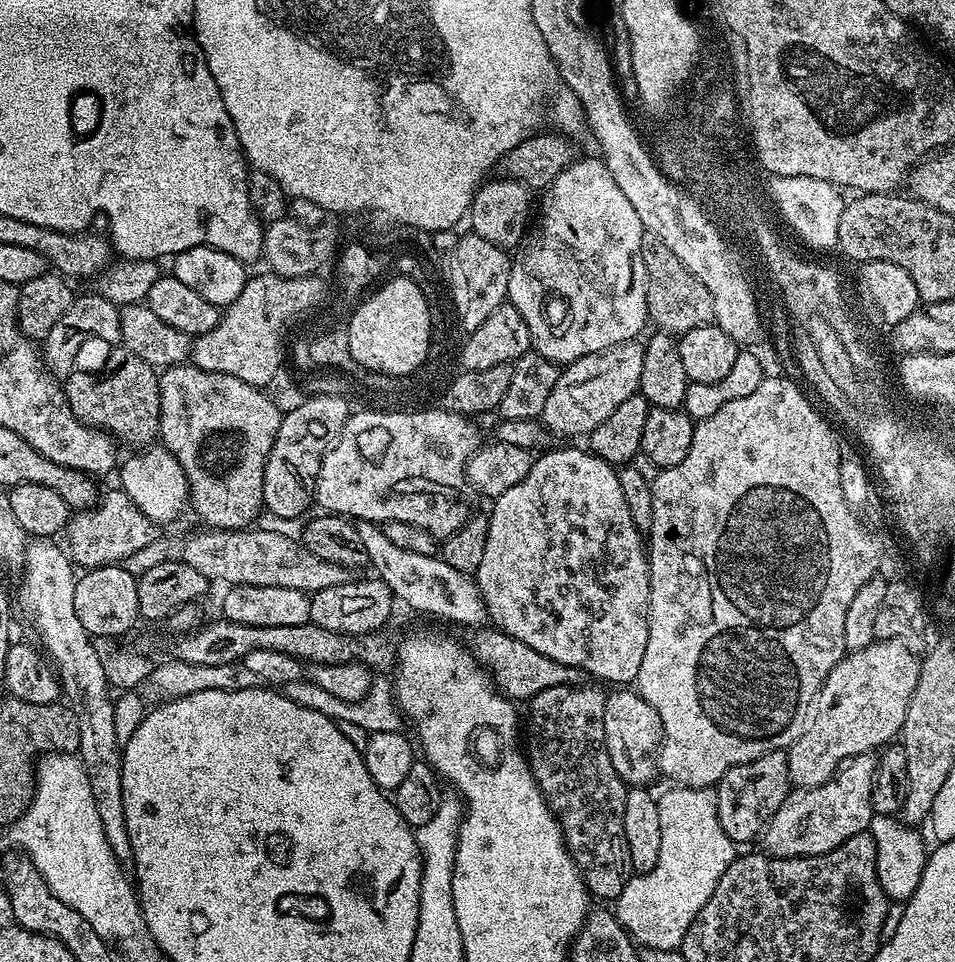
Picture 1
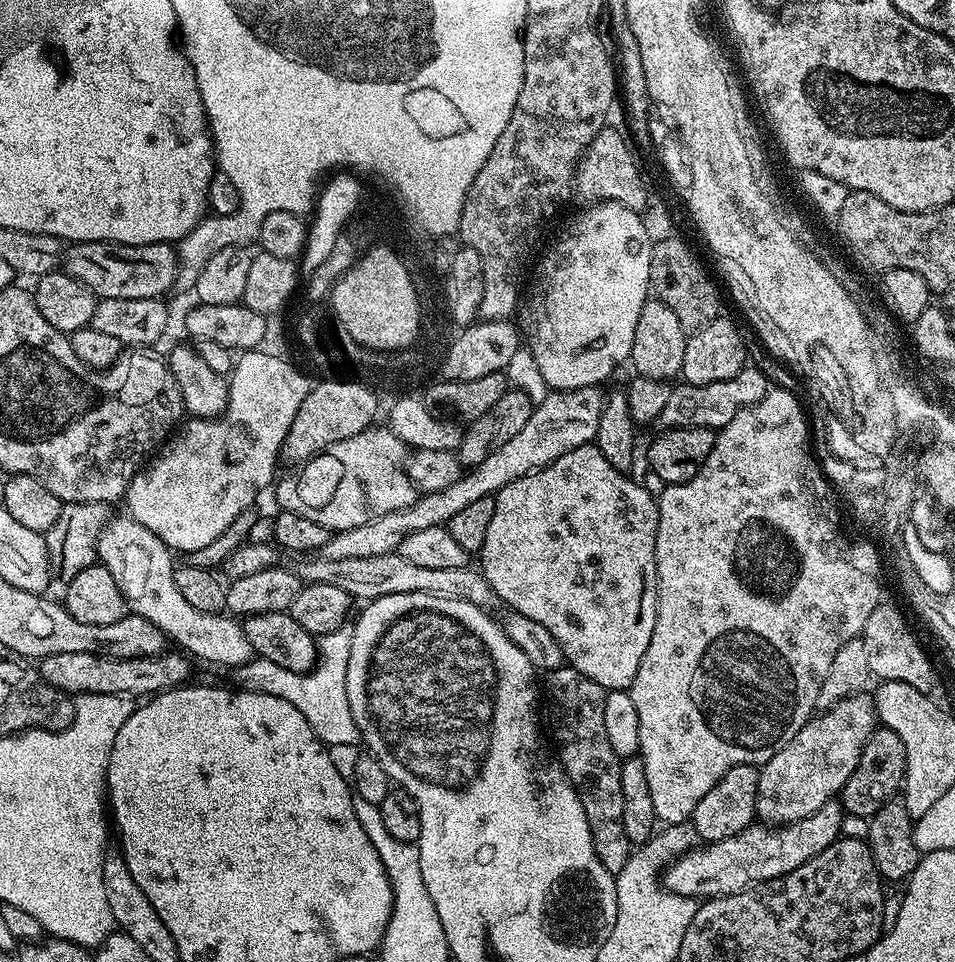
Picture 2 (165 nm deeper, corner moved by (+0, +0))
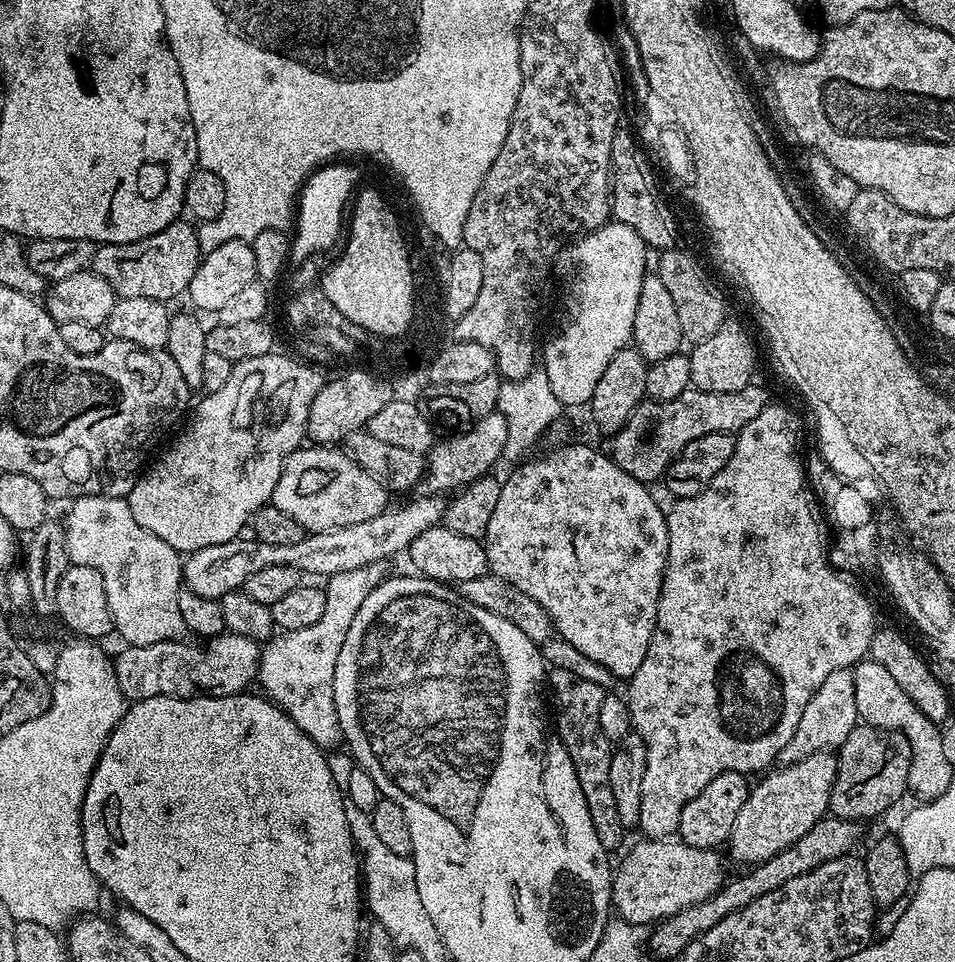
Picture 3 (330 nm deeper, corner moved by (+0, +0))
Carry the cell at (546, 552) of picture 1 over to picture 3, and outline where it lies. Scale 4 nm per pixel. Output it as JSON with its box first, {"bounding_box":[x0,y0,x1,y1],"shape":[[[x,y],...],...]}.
{"bounding_box":[483,443,668,678],"shape":[[[565,443],[557,452],[549,456],[540,456],[521,468],[516,468],[508,477],[503,477],[498,494],[498,503],[494,514],[490,518],[490,526],[486,526],[486,534],[483,538],[484,553],[488,556],[488,566],[491,575],[510,582],[510,586],[518,586],[522,594],[530,594],[542,610],[552,619],[555,635],[561,640],[570,642],[574,650],[582,650],[590,662],[598,662],[598,666],[604,666],[610,670],[614,678],[630,678],[642,666],[642,658],[646,658],[646,650],[650,646],[650,638],[654,634],[656,615],[658,614],[658,598],[664,581],[664,567],[668,557],[668,518],[665,512],[658,510],[654,498],[650,498],[650,490],[645,481],[634,478],[622,470],[612,460],[607,451],[599,452],[588,444]]]}

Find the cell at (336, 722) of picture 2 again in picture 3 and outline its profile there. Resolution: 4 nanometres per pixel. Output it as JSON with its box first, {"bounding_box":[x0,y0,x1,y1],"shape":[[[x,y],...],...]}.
{"bounding_box":[258,560,389,750],"shape":[[[379,560],[370,562],[370,566],[358,566],[358,570],[346,570],[327,577],[324,588],[326,610],[322,610],[322,618],[318,618],[314,626],[305,626],[302,630],[293,632],[280,632],[260,649],[258,684],[264,687],[263,695],[277,708],[281,708],[319,748],[331,750],[341,747],[344,735],[338,722],[338,712],[334,710],[334,666],[338,662],[338,650],[342,642],[346,642],[346,634],[350,631],[350,622],[354,622],[354,614],[358,614],[358,606],[362,606],[368,595],[386,579],[389,575],[388,567],[385,561]]]}

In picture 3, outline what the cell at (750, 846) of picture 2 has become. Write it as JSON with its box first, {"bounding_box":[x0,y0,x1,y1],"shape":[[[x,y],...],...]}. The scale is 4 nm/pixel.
{"bounding_box":[612,838,726,925],"shape":[[[665,838],[653,840],[641,839],[641,844],[636,844],[624,856],[620,868],[615,869],[612,878],[612,906],[619,919],[631,924],[655,925],[657,922],[668,919],[669,916],[678,914],[678,910],[686,910],[686,906],[694,906],[698,902],[706,902],[706,898],[713,896],[724,885],[726,873],[724,864],[720,861],[720,852],[707,848],[695,848],[685,844],[679,838]]]}

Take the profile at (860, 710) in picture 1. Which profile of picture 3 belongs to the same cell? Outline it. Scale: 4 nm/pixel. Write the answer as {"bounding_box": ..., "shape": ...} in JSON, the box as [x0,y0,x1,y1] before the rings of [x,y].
{"bounding_box":[730,751,837,866],"shape":[[[827,751],[815,752],[796,764],[785,764],[761,775],[757,779],[761,780],[751,785],[742,810],[738,810],[738,818],[734,818],[730,837],[733,858],[741,860],[744,866],[755,866],[798,842],[829,811],[836,769],[837,757]]]}

